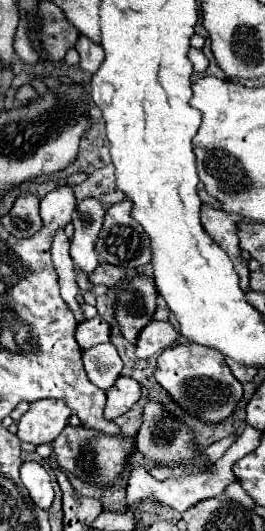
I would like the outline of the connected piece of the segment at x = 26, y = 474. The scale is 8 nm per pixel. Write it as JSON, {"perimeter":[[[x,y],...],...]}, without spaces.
{"perimeter":[[[25,462],[21,466],[21,480],[29,490],[31,500],[41,510],[49,510],[53,504],[53,486],[47,470],[37,462]]]}

